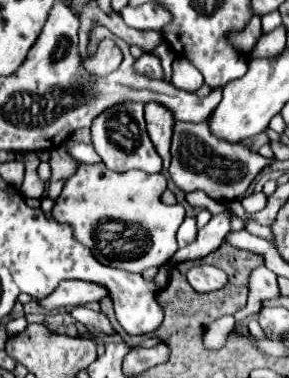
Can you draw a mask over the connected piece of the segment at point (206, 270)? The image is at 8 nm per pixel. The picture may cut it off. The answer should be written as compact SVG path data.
M197 265L189 269L187 279L197 293L211 293L225 285L225 273L213 265Z

